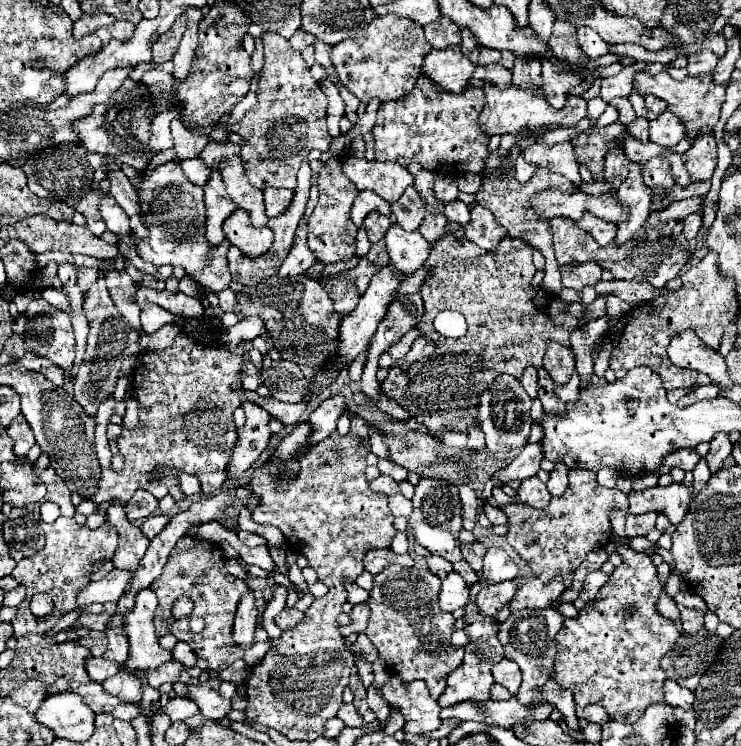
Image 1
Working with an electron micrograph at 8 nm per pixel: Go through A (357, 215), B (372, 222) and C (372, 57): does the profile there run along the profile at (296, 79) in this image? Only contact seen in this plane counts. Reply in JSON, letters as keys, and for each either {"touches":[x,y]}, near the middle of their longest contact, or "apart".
{"A":"apart","B":"apart","C":"apart"}

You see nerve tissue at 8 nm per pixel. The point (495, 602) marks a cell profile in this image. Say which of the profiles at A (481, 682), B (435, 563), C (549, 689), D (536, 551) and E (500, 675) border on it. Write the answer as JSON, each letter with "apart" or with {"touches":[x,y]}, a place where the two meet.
{"A":{"touches":[483,613]},"B":"apart","C":"apart","D":"apart","E":"apart"}

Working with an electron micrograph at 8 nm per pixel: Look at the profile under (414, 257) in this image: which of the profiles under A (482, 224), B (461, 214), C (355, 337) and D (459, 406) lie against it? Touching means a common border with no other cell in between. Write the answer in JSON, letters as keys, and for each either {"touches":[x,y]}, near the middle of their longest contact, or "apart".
{"A":"apart","B":"apart","C":{"touches":[397,269]},"D":{"touches":[427,255]}}

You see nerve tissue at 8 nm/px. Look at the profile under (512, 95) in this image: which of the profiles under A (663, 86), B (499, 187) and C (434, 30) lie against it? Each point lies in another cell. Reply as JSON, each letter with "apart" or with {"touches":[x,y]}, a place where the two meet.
{"A":"apart","B":"apart","C":"apart"}

